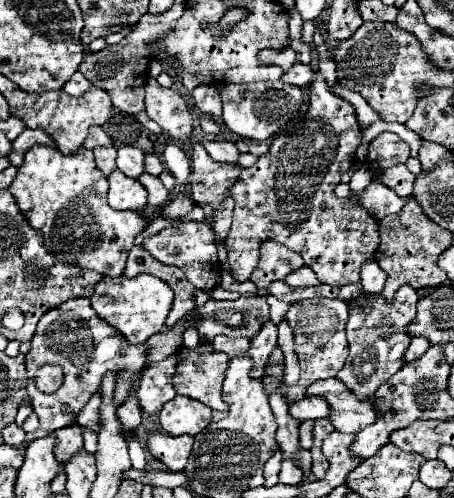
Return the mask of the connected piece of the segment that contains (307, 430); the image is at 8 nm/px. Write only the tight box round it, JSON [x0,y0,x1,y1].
[299,420,315,450]

